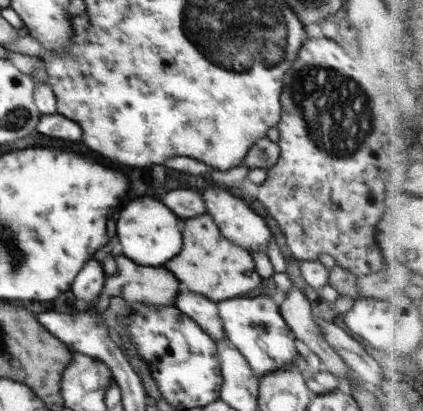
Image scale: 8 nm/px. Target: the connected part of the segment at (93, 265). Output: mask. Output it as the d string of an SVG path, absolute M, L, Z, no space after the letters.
M95 258L88 259L76 275L71 291L79 300L94 302L98 296L103 298L101 290L105 285L105 277L102 263Z

